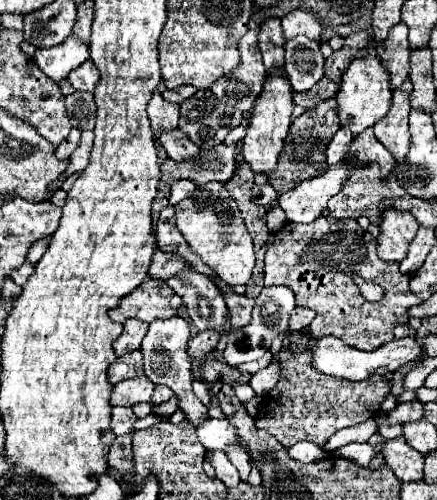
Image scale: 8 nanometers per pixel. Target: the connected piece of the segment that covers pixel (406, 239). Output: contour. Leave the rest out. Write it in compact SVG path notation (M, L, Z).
M393 207L383 211L381 217L381 233L377 237L377 255L381 261L401 261L405 259L405 251L417 233L419 223L415 223L413 215L405 211L397 211Z

